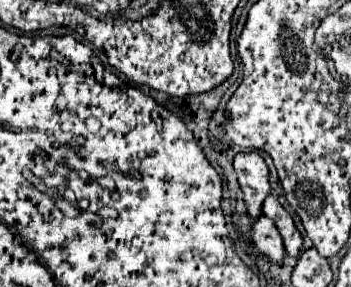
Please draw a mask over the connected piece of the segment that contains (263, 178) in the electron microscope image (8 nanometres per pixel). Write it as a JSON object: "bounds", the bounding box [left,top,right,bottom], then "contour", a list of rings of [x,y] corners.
{"bounds":[234,151,270,219],"contour":[[[254,151],[238,153],[234,157],[234,169],[238,175],[240,187],[244,191],[248,215],[252,219],[262,217],[262,199],[266,199],[266,195],[270,193],[270,181],[268,181],[270,171],[266,161]]]}

